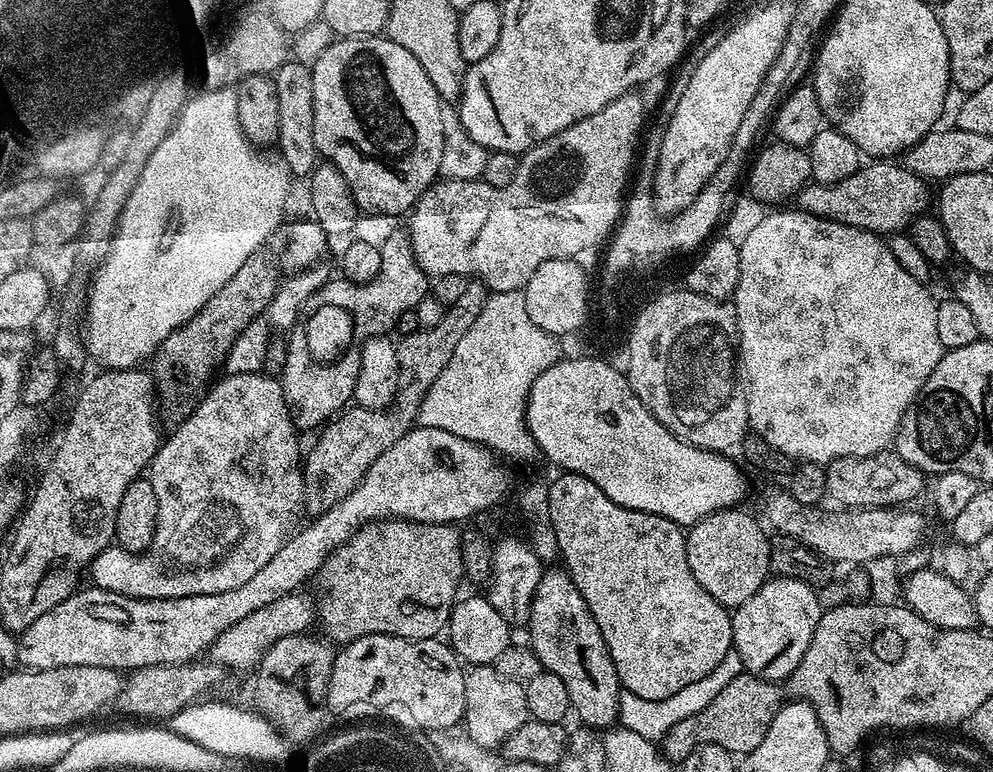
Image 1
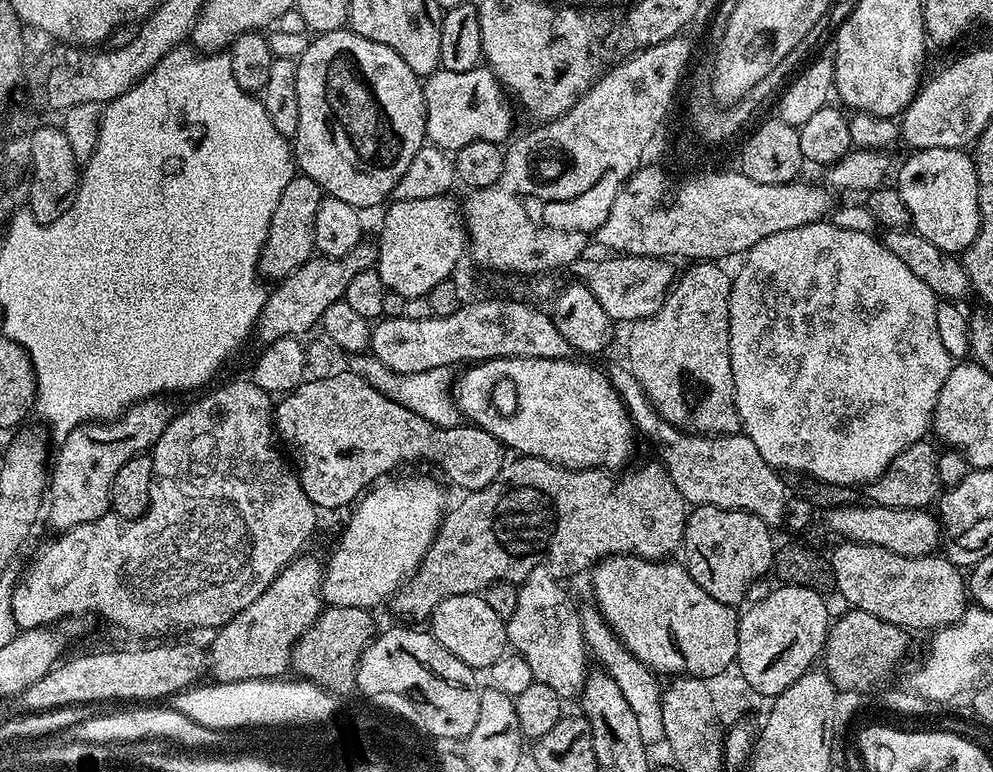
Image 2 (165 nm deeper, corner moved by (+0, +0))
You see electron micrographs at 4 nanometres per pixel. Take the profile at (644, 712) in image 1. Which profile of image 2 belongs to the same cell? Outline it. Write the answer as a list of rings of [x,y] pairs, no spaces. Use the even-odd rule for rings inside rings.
[[[586,596],[580,598],[576,603],[579,625],[582,628],[585,649],[592,657],[595,656],[599,667],[605,668],[609,676],[618,682],[618,688],[626,697],[634,718],[638,725],[638,734],[642,737],[645,746],[656,743],[664,739],[664,727],[662,726],[662,716],[660,701],[662,694],[660,688],[653,681],[656,679],[655,673],[645,667],[636,656],[630,654],[625,645],[617,638],[616,633],[605,622],[604,616],[597,607],[595,599]]]

